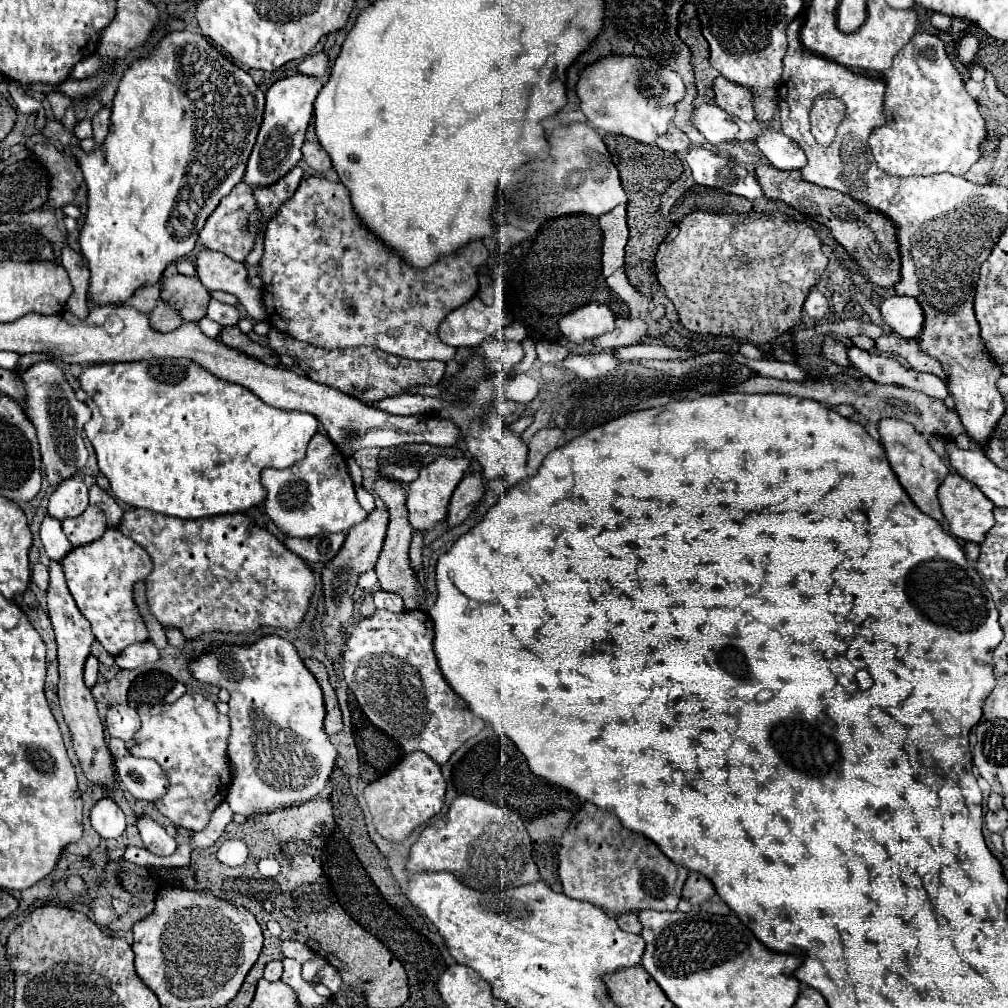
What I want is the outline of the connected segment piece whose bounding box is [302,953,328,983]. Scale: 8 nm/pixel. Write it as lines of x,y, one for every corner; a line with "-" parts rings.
314,953
314,957
302,965
302,977
304,977
304,981
306,981
306,983
312,983
314,975
318,973
318,967
320,967
320,965
326,965
326,963
328,963
328,959
324,959
322,955

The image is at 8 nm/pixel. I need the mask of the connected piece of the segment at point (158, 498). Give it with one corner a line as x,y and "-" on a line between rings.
152,359
152,361
134,361
134,363
128,361
128,363
112,363
112,365
88,365
86,369
82,369
78,381
80,381
80,387
88,395
86,405
92,411
92,417
84,425
84,431
90,439
90,443
94,445
94,451
98,457
98,469
108,477
112,493
120,501
128,503
130,507
144,507
154,513
172,515
172,517
180,517
180,519
200,519
200,517
222,515
222,513
244,513
250,507
262,503
266,497
264,487
260,485
262,469
266,469
266,467
284,469
284,467
290,467
296,461
304,459
308,441
318,431
318,421
310,413
284,411
284,409
266,405
250,389
212,375
204,367
198,367
192,359

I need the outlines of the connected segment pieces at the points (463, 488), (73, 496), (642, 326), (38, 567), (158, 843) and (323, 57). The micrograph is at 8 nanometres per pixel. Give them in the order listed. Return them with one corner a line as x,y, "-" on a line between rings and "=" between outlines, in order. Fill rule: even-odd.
472,473
466,475
458,487
454,489
454,495
450,499
448,505
448,517
446,517
446,527
452,529
456,525
460,525
470,511
482,501
484,495
484,483
482,483
482,475
480,473
=
72,477
54,489
48,499
48,515
64,521
68,517
78,517
88,507
88,487
80,477
=
616,319
616,329
612,333
604,333
590,343
594,347
616,349
624,345
638,345
646,339
648,325
642,319
=
36,563
32,569
32,581
38,585
38,589
46,591
48,589
48,567
44,567
42,563
=
142,817
138,823
144,847
156,855
172,855
176,851
176,839
170,837
164,827
160,827
152,817
=
326,51
310,55
298,65
298,73
312,75
312,77
318,77
318,79
324,79
328,75
328,71
330,71
330,65
328,65
328,53

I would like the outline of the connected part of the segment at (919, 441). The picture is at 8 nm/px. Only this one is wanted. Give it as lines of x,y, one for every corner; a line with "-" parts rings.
882,419
878,425
878,433
882,439
882,445
886,449
888,461
892,471
896,473
900,485
906,489
906,493
910,495
910,499
914,501
914,505
930,515
936,521
944,521
944,515
940,511
940,503
938,503
938,487
944,481
944,477
950,473
950,467
942,461
942,457
938,457
924,435
916,433
916,429
912,429
912,425
898,421
898,419

